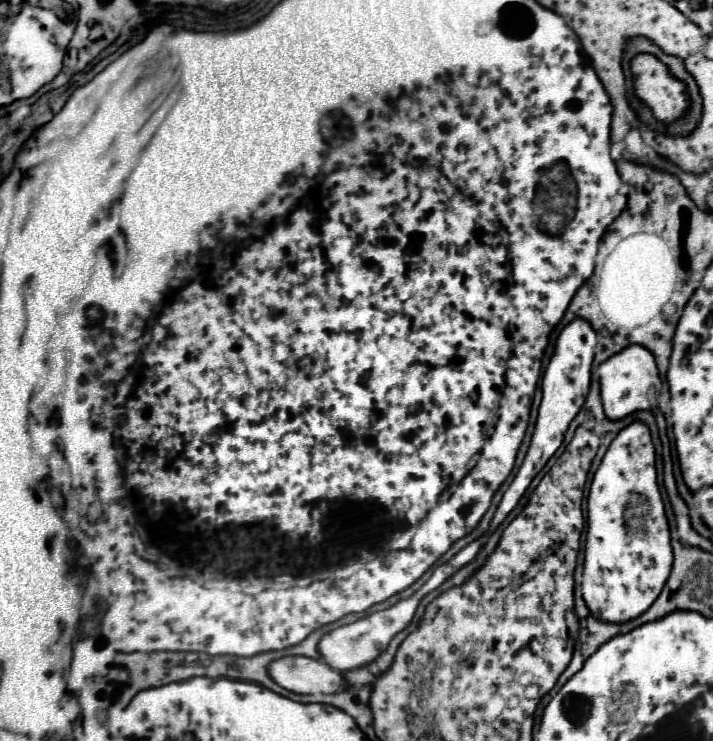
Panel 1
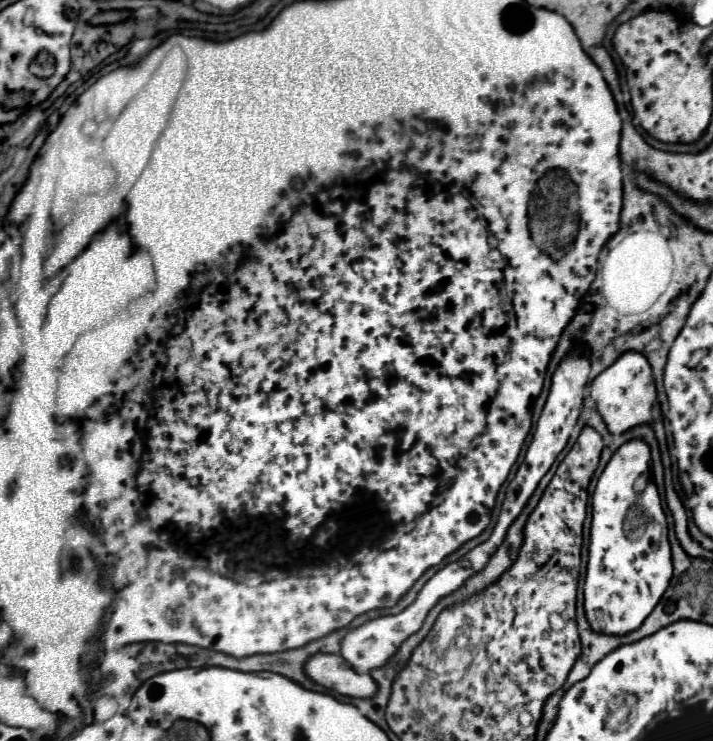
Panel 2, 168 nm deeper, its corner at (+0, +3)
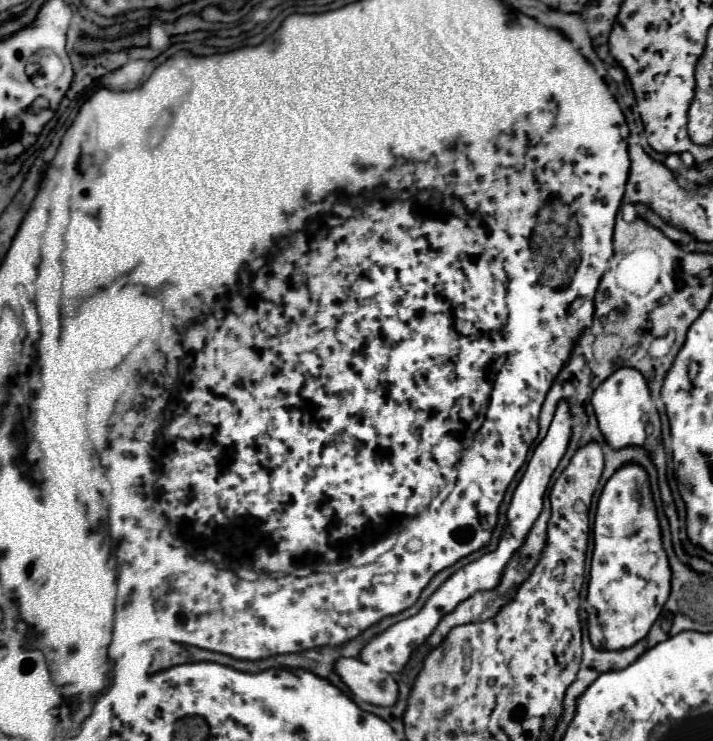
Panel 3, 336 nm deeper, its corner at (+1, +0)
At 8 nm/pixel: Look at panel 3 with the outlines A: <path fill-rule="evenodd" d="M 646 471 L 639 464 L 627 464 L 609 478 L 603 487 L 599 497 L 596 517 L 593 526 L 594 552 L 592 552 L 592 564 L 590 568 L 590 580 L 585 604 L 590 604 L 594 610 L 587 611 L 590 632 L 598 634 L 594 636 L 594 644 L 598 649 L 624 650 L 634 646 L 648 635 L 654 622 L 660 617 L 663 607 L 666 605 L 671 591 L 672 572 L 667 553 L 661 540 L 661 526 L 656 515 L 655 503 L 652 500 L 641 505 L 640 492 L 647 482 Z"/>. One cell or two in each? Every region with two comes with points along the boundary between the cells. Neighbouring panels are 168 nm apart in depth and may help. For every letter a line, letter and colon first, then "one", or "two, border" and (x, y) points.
A: one

